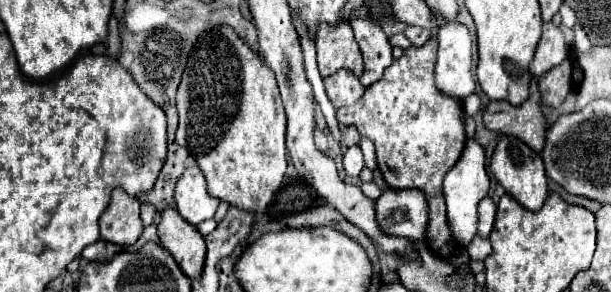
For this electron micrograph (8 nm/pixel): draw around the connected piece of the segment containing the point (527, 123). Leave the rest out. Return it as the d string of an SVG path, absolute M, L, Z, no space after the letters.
M538 79L530 85L530 99L514 107L506 101L490 101L482 113L482 123L488 131L498 131L502 135L512 135L530 145L536 153L544 147L544 133L546 123L540 113L540 93L538 93Z

